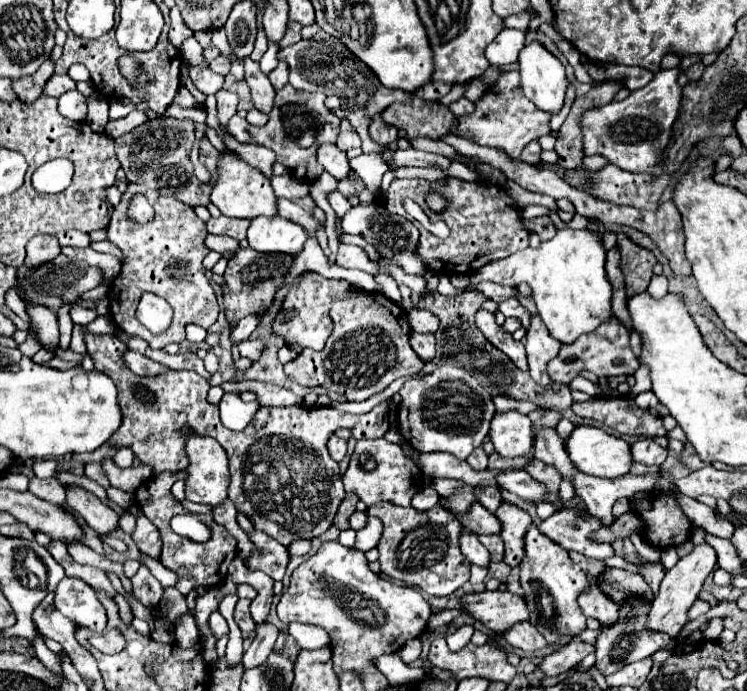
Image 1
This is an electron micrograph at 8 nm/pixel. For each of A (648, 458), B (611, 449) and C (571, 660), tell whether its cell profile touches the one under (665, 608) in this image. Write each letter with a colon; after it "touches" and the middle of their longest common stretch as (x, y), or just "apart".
A: apart
B: apart
C: apart

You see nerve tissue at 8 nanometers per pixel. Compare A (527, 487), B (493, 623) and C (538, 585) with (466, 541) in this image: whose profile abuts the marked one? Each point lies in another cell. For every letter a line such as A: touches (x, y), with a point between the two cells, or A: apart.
A: apart
B: apart
C: apart

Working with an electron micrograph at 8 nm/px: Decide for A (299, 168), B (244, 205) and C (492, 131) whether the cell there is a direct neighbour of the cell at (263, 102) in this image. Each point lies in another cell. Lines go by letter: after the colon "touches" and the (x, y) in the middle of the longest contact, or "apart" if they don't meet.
A: touches (273, 102)
B: apart
C: apart

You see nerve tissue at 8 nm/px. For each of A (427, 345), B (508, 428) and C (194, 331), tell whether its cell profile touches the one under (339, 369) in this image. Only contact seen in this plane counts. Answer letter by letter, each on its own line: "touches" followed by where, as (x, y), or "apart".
A: touches (413, 349)
B: apart
C: apart

